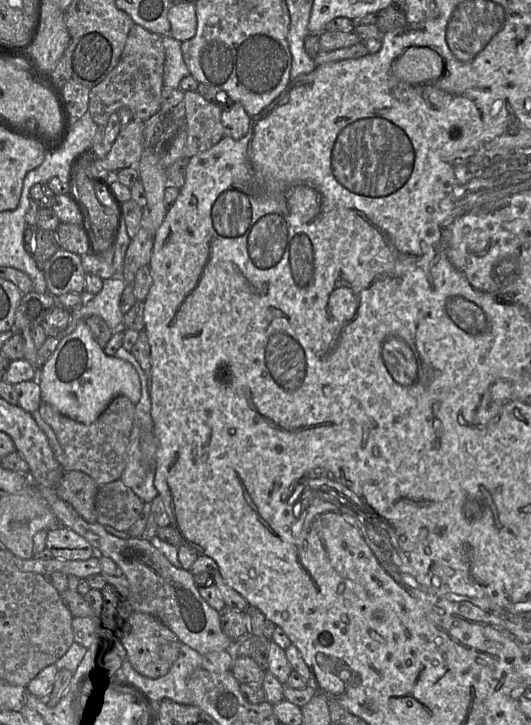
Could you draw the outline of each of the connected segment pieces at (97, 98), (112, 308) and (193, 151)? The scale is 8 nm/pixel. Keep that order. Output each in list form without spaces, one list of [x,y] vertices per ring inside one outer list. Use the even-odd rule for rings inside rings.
[[[134,24],[116,67],[90,89],[88,112],[99,127],[105,127],[110,116],[122,107],[130,109],[134,120],[146,121],[161,109],[164,87],[165,50],[163,36]]]
[[[113,277],[103,280],[103,286],[101,291],[94,296],[93,299],[88,301],[86,304],[78,304],[73,308],[78,308],[80,310],[80,314],[84,317],[84,320],[89,316],[100,316],[109,328],[113,330],[125,330],[123,326],[123,317],[124,314],[120,310],[120,297],[122,295],[123,290],[125,289],[127,283],[121,277]]]
[[[197,91],[184,92],[183,101],[187,122],[183,156],[191,158],[209,150],[224,137],[221,120],[223,108],[206,100]]]

